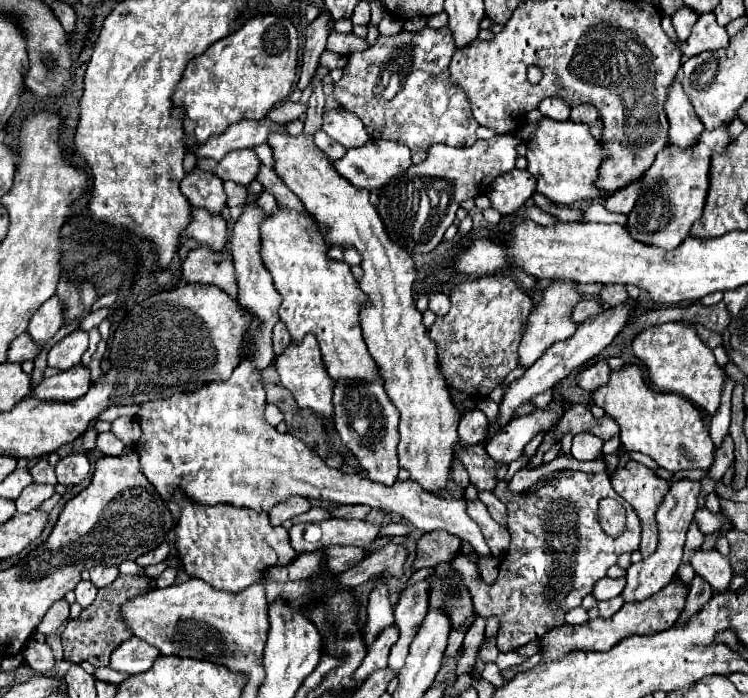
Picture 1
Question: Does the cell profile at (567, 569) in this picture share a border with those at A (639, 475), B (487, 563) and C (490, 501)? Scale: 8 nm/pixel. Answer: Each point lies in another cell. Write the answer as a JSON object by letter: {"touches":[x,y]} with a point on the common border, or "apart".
{"A":{"touches":[640,527]},"B":{"touches":[484,579]},"C":{"touches":[504,505]}}

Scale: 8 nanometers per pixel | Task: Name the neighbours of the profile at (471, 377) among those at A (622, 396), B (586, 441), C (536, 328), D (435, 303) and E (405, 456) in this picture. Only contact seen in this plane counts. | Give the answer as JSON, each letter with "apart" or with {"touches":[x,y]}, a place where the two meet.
{"A":"apart","B":"apart","C":{"touches":[522,334]},"D":{"touches":[449,306]},"E":{"touches":[437,358]}}

